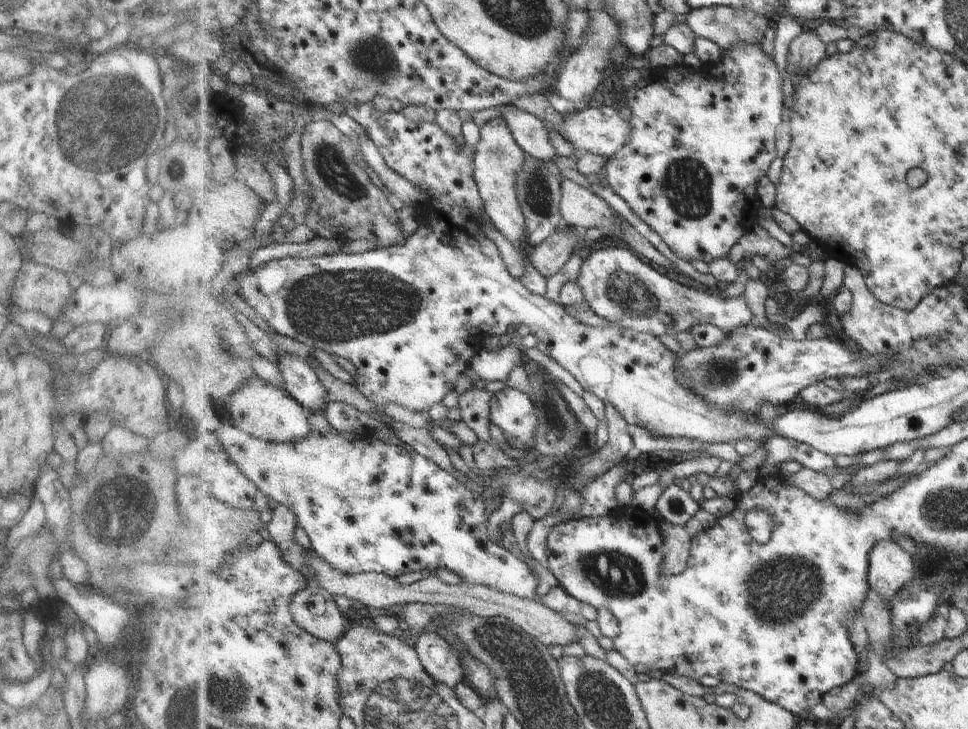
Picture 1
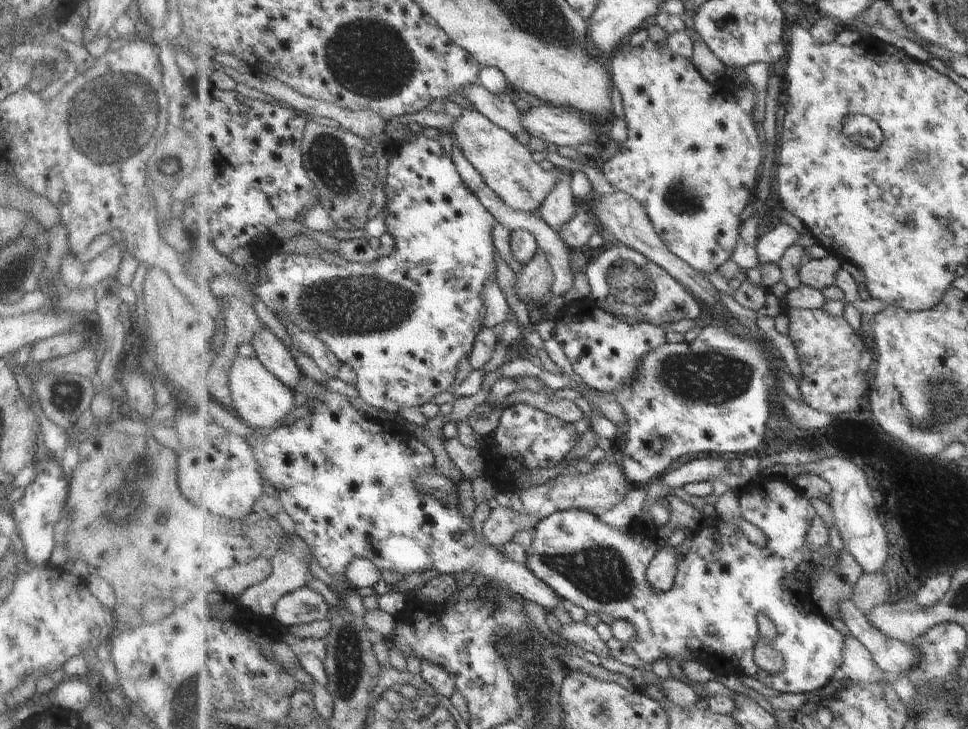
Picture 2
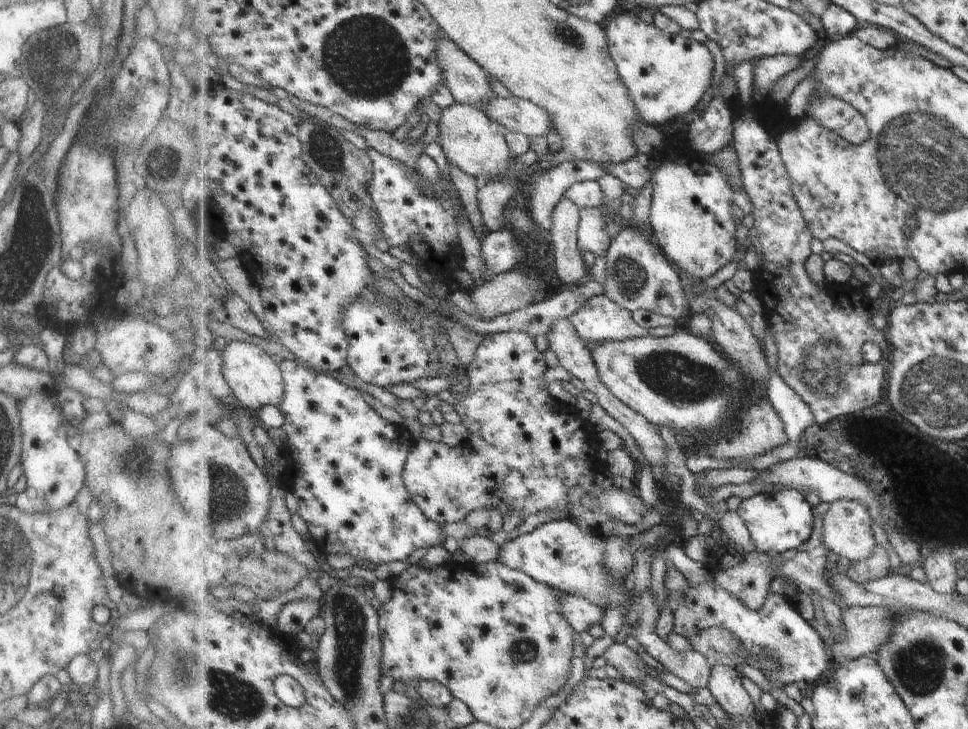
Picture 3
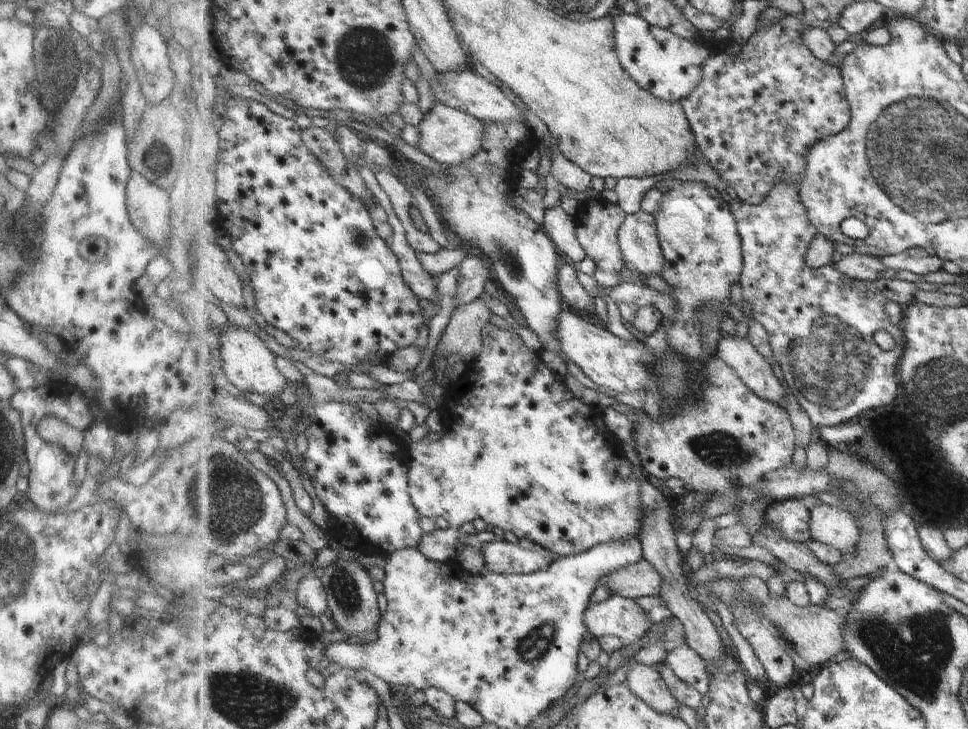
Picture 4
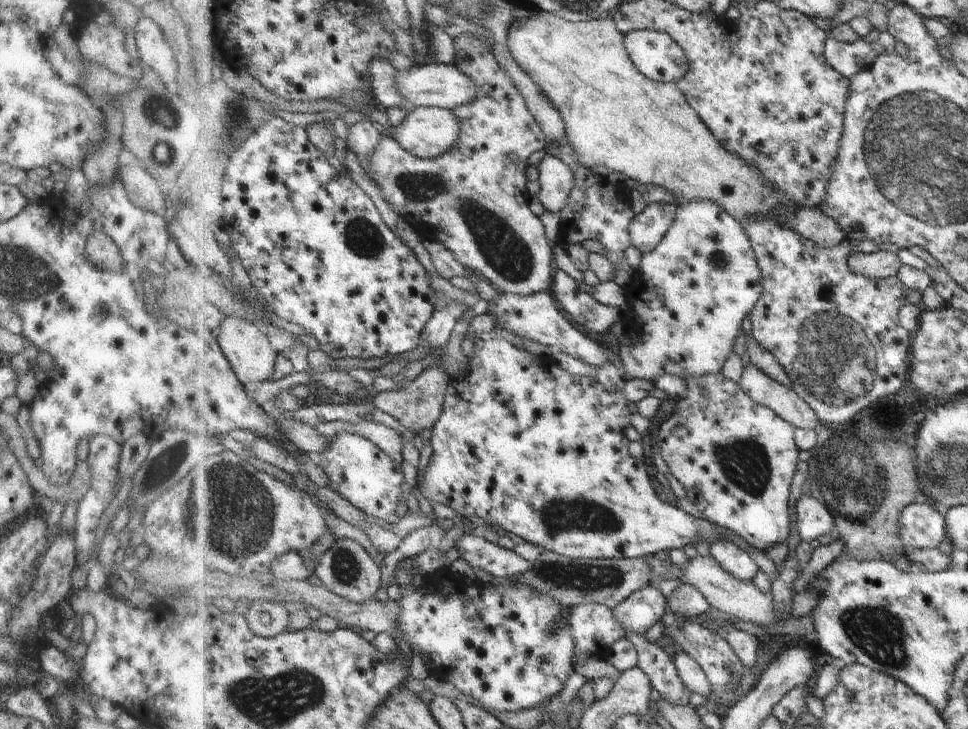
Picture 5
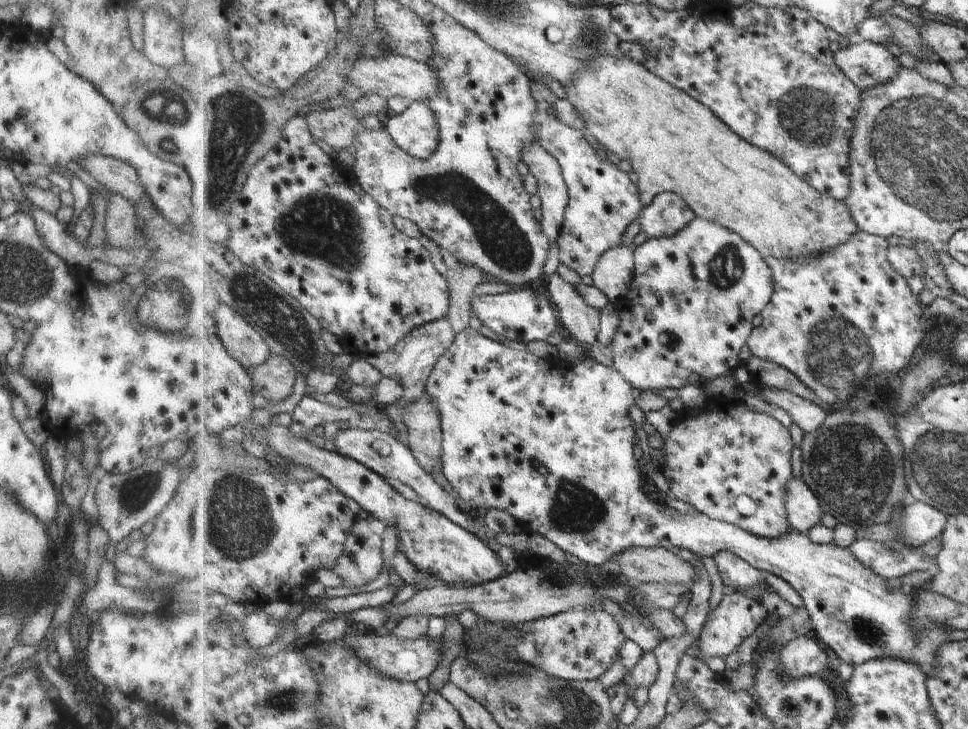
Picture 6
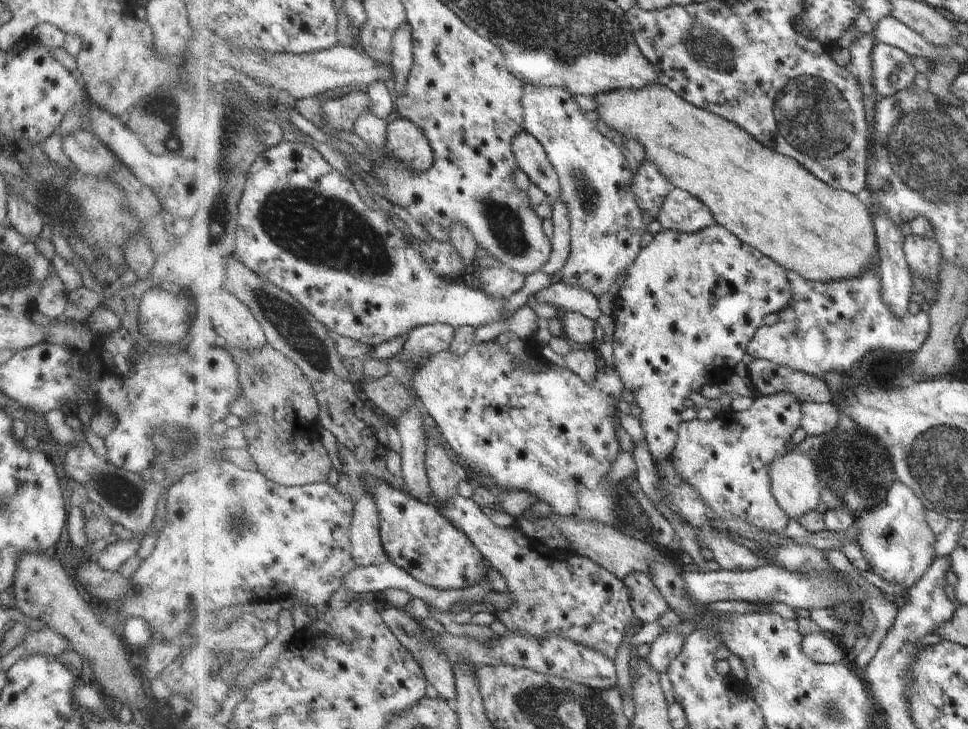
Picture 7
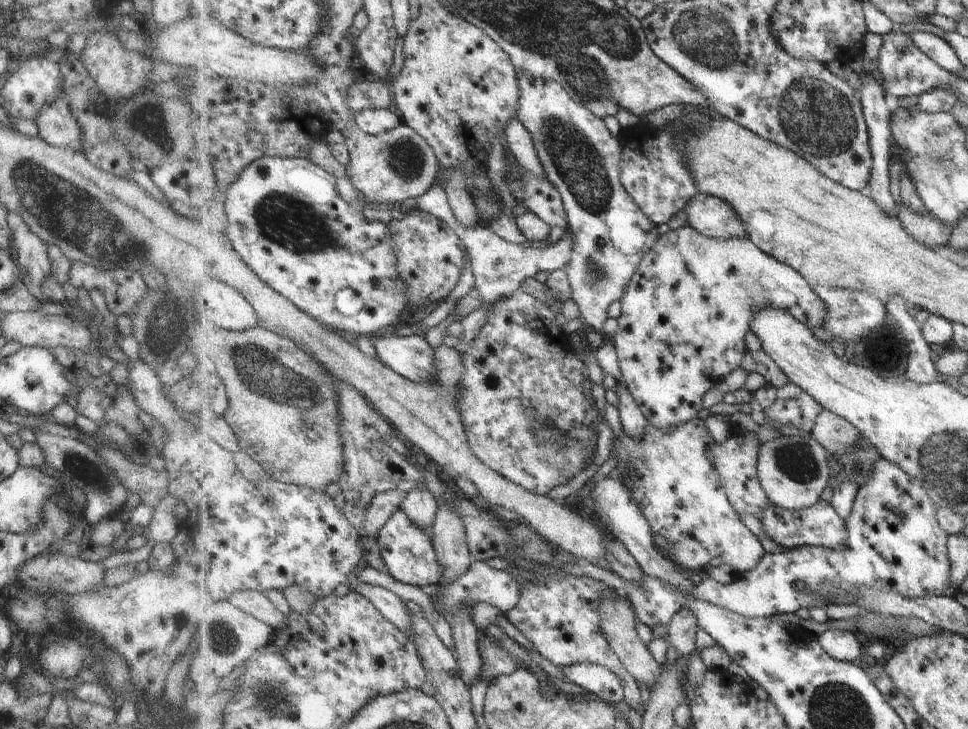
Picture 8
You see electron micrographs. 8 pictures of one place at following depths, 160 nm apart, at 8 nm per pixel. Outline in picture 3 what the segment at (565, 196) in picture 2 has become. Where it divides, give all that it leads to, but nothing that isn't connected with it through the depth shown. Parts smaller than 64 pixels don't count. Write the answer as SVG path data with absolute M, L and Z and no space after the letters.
M564 197L553 211L553 228L549 233L551 244L554 246L556 276L562 283L562 287L577 286L576 284L579 284L587 274L583 252L578 245L581 211L582 209L567 197Z

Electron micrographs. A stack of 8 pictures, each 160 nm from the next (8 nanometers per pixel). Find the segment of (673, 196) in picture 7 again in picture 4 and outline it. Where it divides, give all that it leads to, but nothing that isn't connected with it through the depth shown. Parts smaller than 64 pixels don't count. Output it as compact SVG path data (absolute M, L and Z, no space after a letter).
M643 210L628 215L619 229L618 241L626 268L641 274L663 274L665 257L656 215Z

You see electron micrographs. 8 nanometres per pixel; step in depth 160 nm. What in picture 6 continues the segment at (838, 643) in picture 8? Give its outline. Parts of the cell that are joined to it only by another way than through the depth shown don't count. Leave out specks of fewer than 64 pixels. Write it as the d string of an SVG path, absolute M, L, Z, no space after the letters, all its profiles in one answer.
M809 634L784 645L780 652L780 662L781 666L776 671L784 679L796 679L821 674L829 664L829 656L823 650L823 643L817 642L817 638Z

